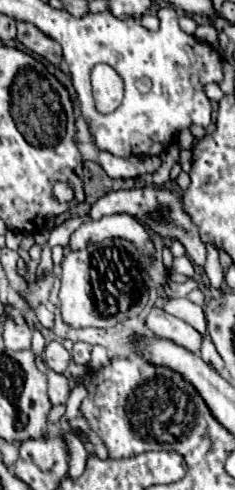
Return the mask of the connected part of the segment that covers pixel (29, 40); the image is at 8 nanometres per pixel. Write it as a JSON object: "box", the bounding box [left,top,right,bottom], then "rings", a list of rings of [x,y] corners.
{"box":[16,21,62,67],"rings":[[[16,21],[18,25],[18,35],[16,39],[30,51],[34,51],[36,55],[44,57],[46,61],[50,61],[52,65],[60,67],[62,63],[62,47],[48,37],[46,33],[42,33],[38,27],[34,27],[32,23],[24,23],[24,21]]]}

